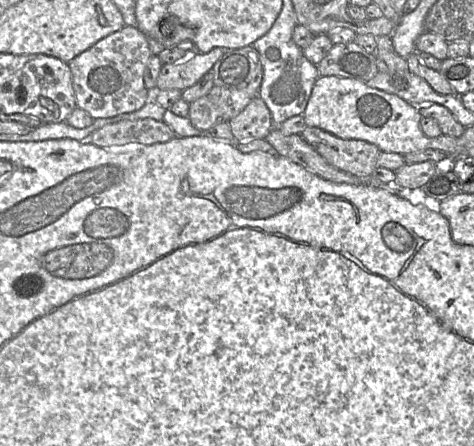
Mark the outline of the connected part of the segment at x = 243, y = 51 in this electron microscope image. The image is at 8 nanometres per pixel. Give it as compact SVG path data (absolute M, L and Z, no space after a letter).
M252 46L227 49L212 68L215 86L241 90L252 97L258 96L263 65L259 53Z

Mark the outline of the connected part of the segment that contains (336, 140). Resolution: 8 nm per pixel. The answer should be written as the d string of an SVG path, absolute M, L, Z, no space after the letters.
M306 126L301 136L330 165L359 178L371 178L382 152L367 141L342 139L318 127Z

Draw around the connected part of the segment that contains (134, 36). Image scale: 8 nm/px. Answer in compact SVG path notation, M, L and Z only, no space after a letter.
M125 25L102 38L68 63L76 105L93 119L141 109L153 97L144 83L144 71L151 55L147 37L137 27Z

